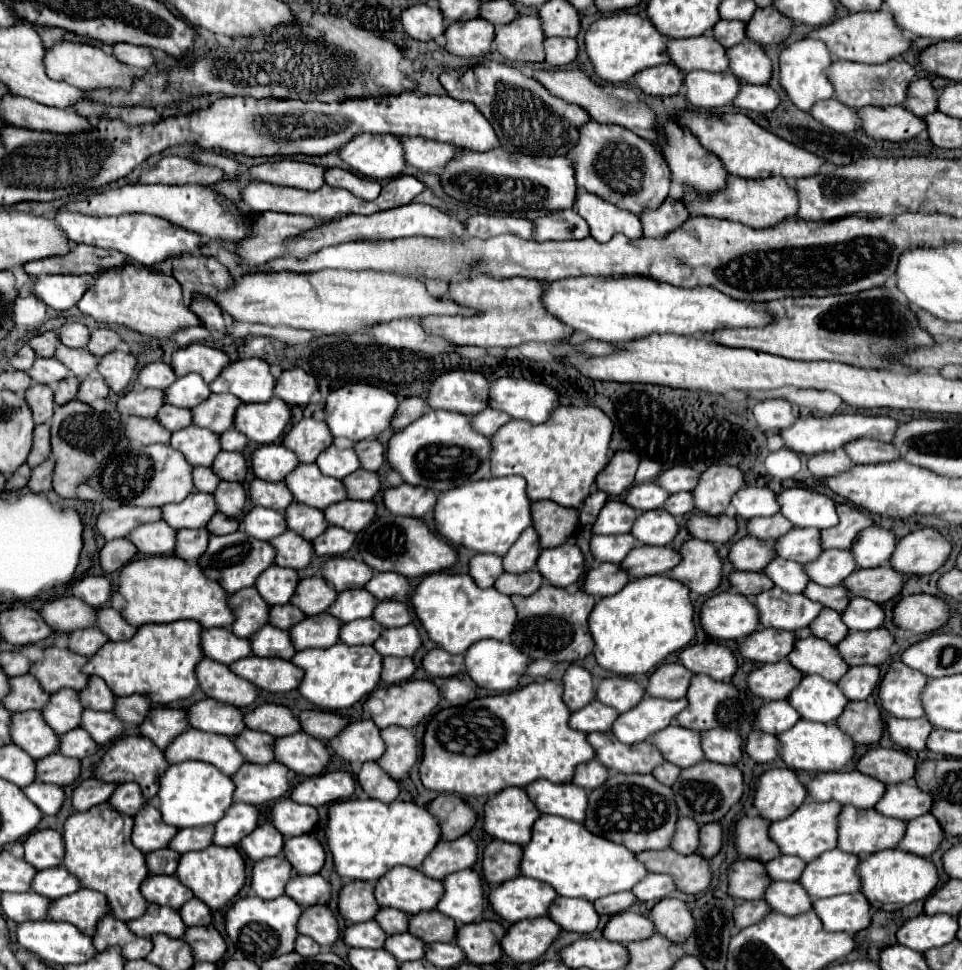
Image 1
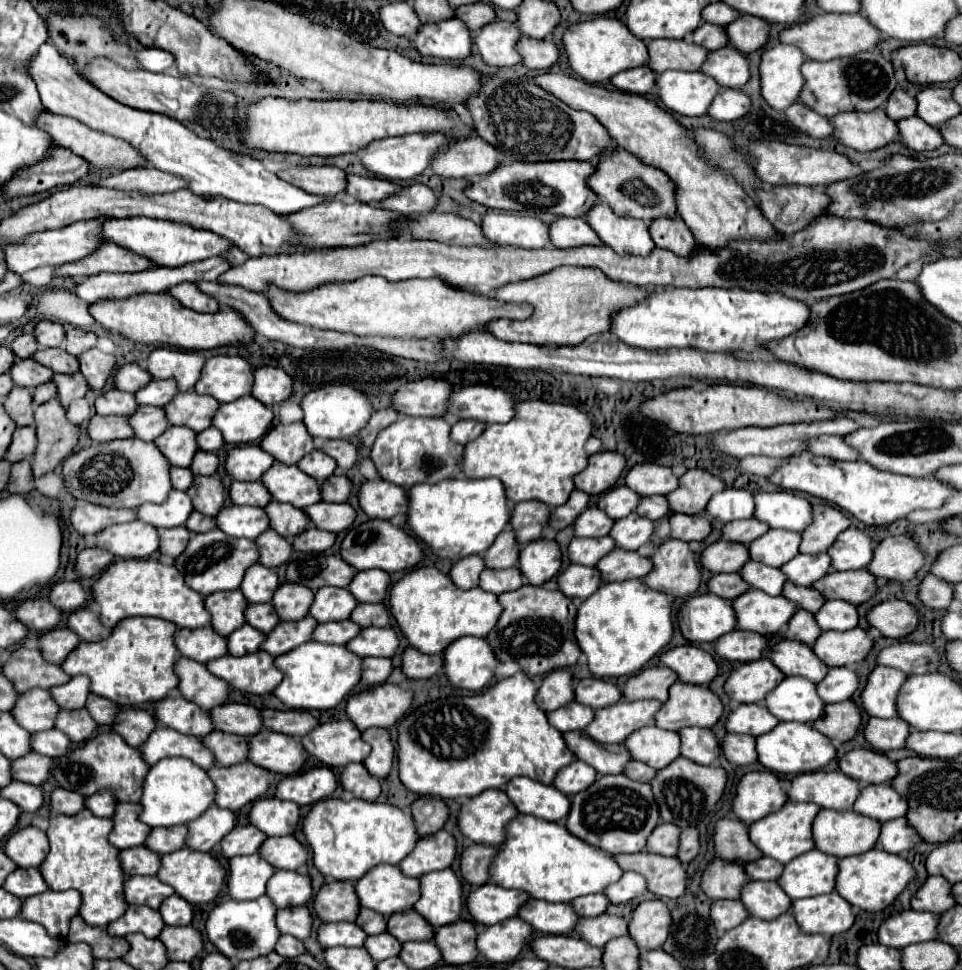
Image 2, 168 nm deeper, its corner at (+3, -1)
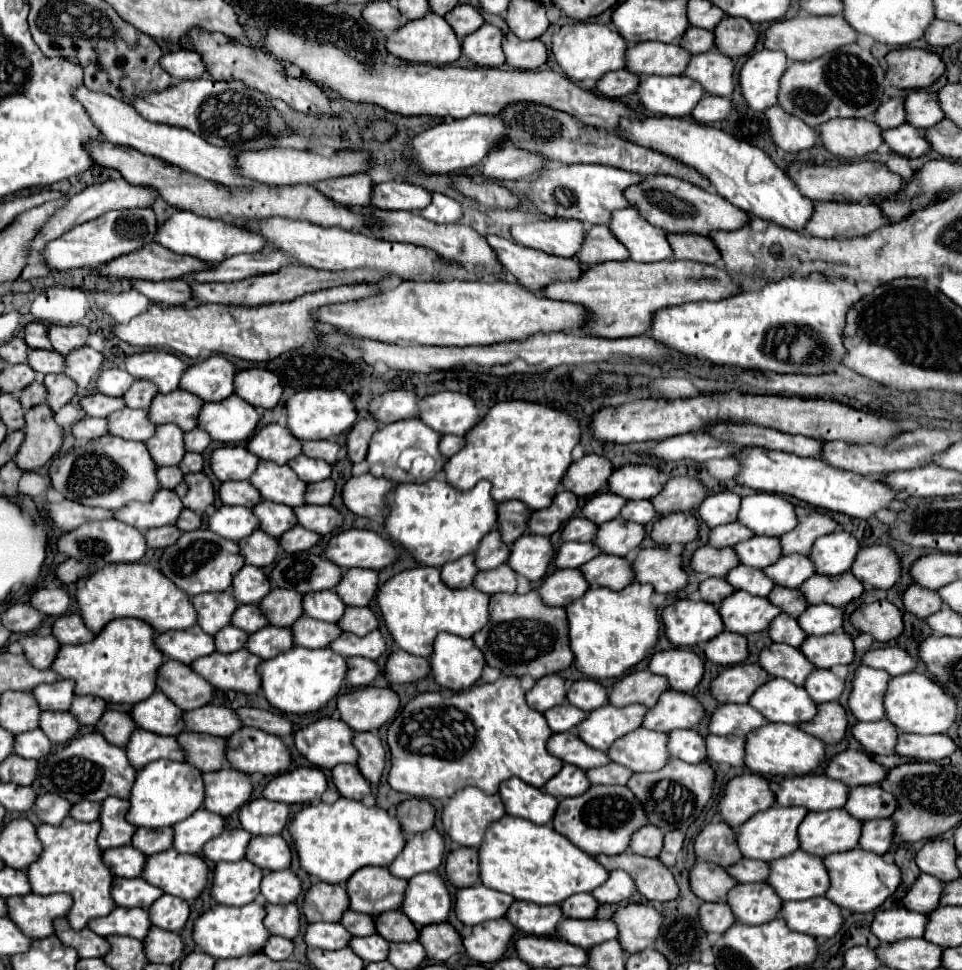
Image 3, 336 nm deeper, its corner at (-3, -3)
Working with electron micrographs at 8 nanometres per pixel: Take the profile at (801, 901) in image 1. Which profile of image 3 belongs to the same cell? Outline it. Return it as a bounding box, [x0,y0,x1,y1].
[727,884,783,924]

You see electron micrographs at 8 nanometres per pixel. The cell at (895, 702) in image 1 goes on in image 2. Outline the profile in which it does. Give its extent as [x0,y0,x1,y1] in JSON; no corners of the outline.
[861,666,909,718]

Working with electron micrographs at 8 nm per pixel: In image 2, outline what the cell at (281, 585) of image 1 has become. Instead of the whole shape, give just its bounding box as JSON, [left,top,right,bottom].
[241,564,281,604]

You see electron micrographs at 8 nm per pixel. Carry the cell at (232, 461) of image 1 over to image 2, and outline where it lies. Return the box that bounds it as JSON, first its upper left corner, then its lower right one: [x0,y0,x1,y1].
[191,452,219,476]

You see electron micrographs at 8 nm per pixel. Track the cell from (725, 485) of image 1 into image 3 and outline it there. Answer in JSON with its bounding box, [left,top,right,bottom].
[649,476,707,516]

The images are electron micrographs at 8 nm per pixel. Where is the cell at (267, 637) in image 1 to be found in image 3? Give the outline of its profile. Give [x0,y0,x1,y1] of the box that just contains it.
[213,626,249,654]

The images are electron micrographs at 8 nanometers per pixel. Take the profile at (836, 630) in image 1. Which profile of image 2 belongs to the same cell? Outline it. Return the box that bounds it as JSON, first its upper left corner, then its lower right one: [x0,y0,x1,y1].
[785,610,823,646]

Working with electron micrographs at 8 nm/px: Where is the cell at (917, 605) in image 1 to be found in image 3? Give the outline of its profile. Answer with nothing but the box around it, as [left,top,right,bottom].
[851,602,903,642]

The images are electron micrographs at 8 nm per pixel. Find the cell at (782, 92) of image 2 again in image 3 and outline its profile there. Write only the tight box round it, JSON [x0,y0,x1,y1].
[739,50,785,112]

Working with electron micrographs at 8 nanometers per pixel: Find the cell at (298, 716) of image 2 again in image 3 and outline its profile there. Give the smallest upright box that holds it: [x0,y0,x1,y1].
[235,708,293,736]

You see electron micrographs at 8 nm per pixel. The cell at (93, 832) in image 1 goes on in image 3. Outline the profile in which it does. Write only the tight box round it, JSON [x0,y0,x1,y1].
[27,818,115,930]

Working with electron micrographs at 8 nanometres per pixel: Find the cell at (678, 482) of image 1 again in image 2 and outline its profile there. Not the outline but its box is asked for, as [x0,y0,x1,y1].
[625,464,679,496]

